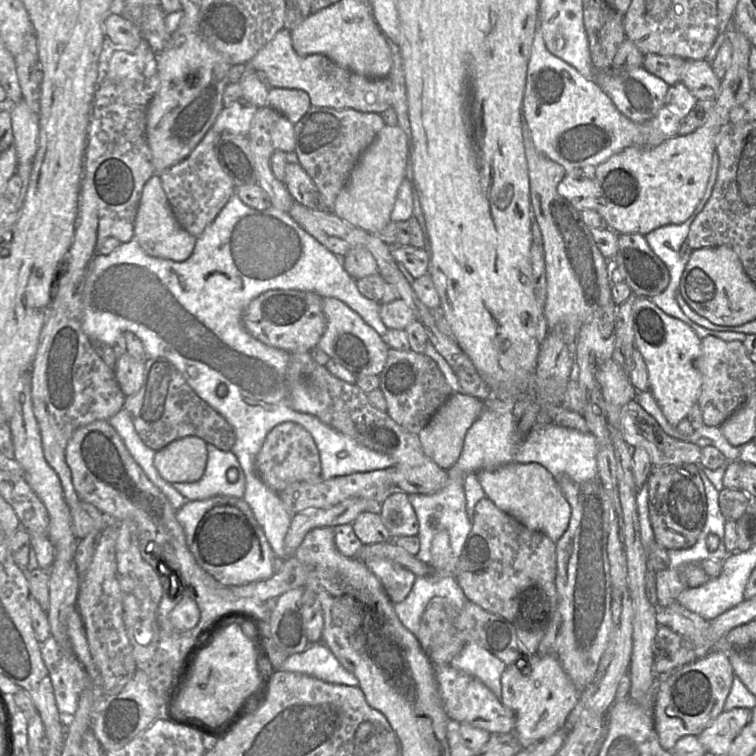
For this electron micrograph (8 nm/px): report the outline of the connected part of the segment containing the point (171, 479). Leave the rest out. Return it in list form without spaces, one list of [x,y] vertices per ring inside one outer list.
[[[196,436],[175,440],[157,451],[154,467],[168,483],[191,483],[198,481],[207,465],[207,443]]]

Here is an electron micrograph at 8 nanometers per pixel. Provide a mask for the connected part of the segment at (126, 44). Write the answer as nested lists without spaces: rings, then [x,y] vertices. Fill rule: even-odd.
[[[113,12],[109,13],[104,21],[104,32],[115,49],[127,52],[133,52],[143,39],[139,26]]]

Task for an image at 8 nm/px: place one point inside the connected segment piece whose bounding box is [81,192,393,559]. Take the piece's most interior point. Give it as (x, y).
(190, 313)

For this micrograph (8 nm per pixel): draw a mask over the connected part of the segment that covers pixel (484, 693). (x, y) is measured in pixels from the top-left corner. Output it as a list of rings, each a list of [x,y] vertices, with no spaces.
[[[450,664],[434,665],[434,672],[443,707],[452,721],[479,727],[491,734],[514,731],[515,715],[482,681],[453,668]]]

